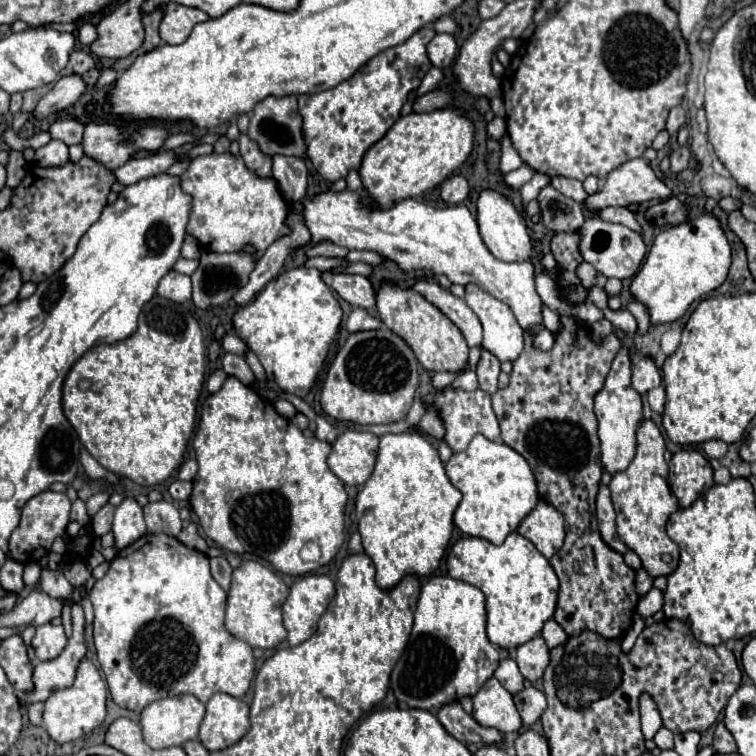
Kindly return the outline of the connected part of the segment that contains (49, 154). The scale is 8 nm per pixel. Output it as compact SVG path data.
M52 139L48 145L36 149L36 161L42 167L64 165L68 161L68 145L58 139Z

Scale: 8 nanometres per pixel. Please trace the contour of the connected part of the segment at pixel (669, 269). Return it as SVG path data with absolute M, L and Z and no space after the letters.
M698 213L694 219L672 225L656 235L630 291L636 301L648 307L652 323L672 323L688 311L692 301L704 297L726 281L730 263L732 249L718 217L712 213Z

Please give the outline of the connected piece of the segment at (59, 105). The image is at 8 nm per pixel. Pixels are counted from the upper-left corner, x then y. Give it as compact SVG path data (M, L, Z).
M68 75L68 77L62 77L54 87L52 91L48 91L36 105L34 109L34 117L36 119L46 119L48 115L60 111L60 109L66 109L70 105L74 105L78 101L78 97L86 91L86 85L82 81L82 77L78 75Z

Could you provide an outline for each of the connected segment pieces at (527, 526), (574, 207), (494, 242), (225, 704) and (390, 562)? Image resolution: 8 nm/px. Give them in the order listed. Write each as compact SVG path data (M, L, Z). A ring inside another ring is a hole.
M540 501L534 511L520 523L518 533L534 543L534 547L550 559L564 541L564 517L548 503Z
M552 185L544 187L536 199L542 209L542 223L550 231L576 231L582 227L582 205L578 205L574 199L564 197Z
M484 189L476 201L476 207L478 207L476 219L478 219L480 235L486 247L490 249L490 253L500 261L528 261L532 255L532 243L530 243L528 227L522 215L518 213L518 209L514 207L514 203L500 191Z
M216 693L206 703L206 717L200 725L198 739L208 751L234 745L250 729L248 705L226 693Z
M420 431L386 433L380 437L376 467L356 497L358 531L362 535L364 553L374 561L376 583L380 589L392 589L404 575L414 573L424 577L440 565L446 545L452 535L452 515L462 499L462 493L450 483L436 447Z

